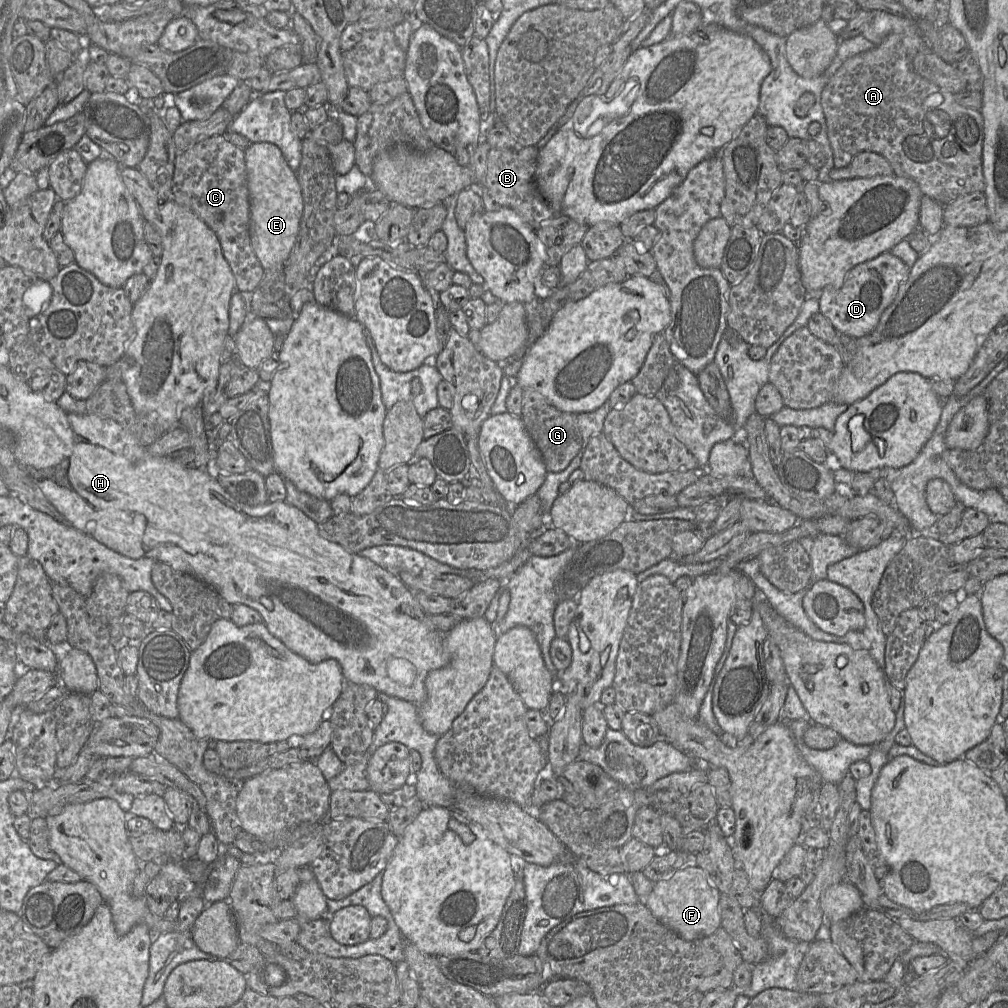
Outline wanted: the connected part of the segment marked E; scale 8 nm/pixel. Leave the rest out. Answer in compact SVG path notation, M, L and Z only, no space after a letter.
M268 142L250 143L244 150L249 201L251 247L263 269L285 261L295 244L303 212L300 185L280 149Z

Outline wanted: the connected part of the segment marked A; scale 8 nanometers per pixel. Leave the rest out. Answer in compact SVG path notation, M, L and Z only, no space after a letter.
M918 35L887 36L881 44L848 58L838 68L822 91L821 105L835 168L847 167L860 152L876 152L888 160L896 176L914 180L924 195L945 206L963 195L985 191L982 167L983 117L979 110L958 104L953 93L913 70L915 55L929 48Z

